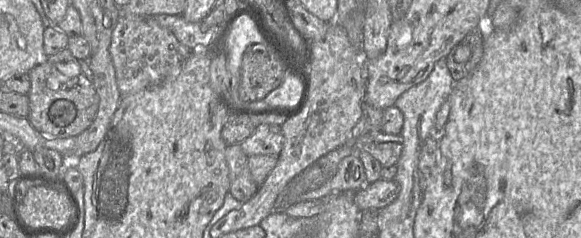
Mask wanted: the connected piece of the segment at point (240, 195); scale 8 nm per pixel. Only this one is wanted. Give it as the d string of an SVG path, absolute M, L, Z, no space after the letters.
M239 144L227 146L225 158L229 169L229 192L240 203L250 200L259 186L253 181L248 167L248 156Z

